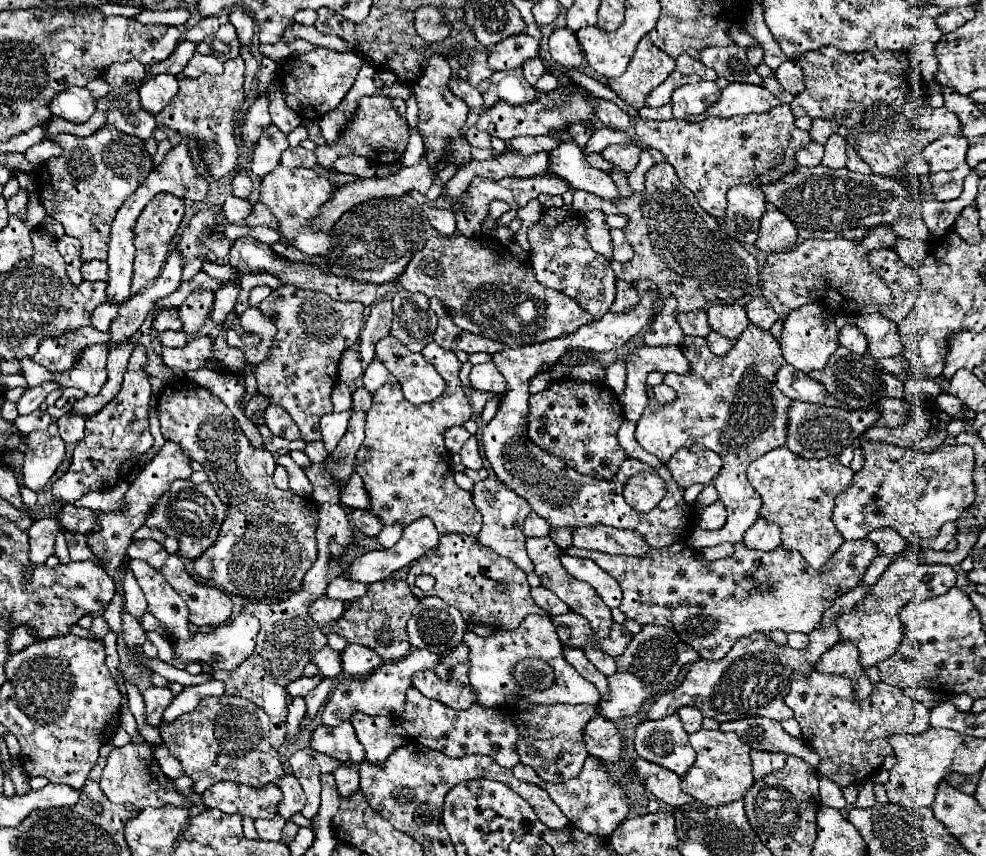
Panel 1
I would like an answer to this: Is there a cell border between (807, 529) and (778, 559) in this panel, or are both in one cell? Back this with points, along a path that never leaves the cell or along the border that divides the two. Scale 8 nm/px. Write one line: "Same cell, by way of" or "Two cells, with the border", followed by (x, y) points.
Two cells, with the border (780, 547), (791, 552), (800, 552), (811, 568), (821, 570), (831, 559), (831, 556), (839, 551), (844, 541)

